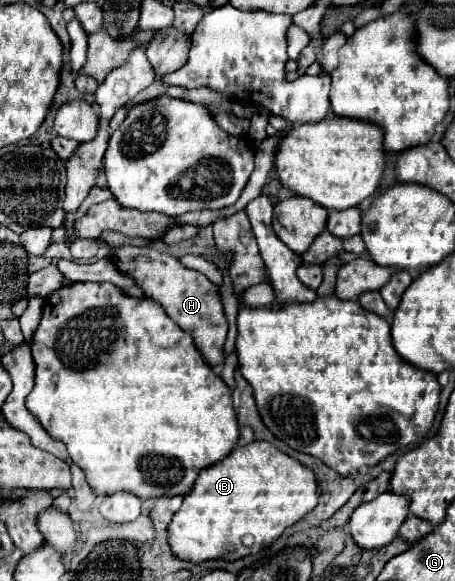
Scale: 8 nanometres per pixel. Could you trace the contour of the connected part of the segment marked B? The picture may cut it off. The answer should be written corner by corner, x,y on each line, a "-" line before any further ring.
256,440
246,446
236,446
228,458
200,472
196,486
184,498
182,508
174,514
168,526
168,542
178,558
190,560
194,564
200,564
204,560
214,560
214,558
222,558
222,560
243,558
248,554
260,552
262,548
278,540
278,536
288,526
292,526
294,522
304,518
312,508
316,508
318,498
320,494
318,494
316,474
308,466
280,452
274,444
266,440

